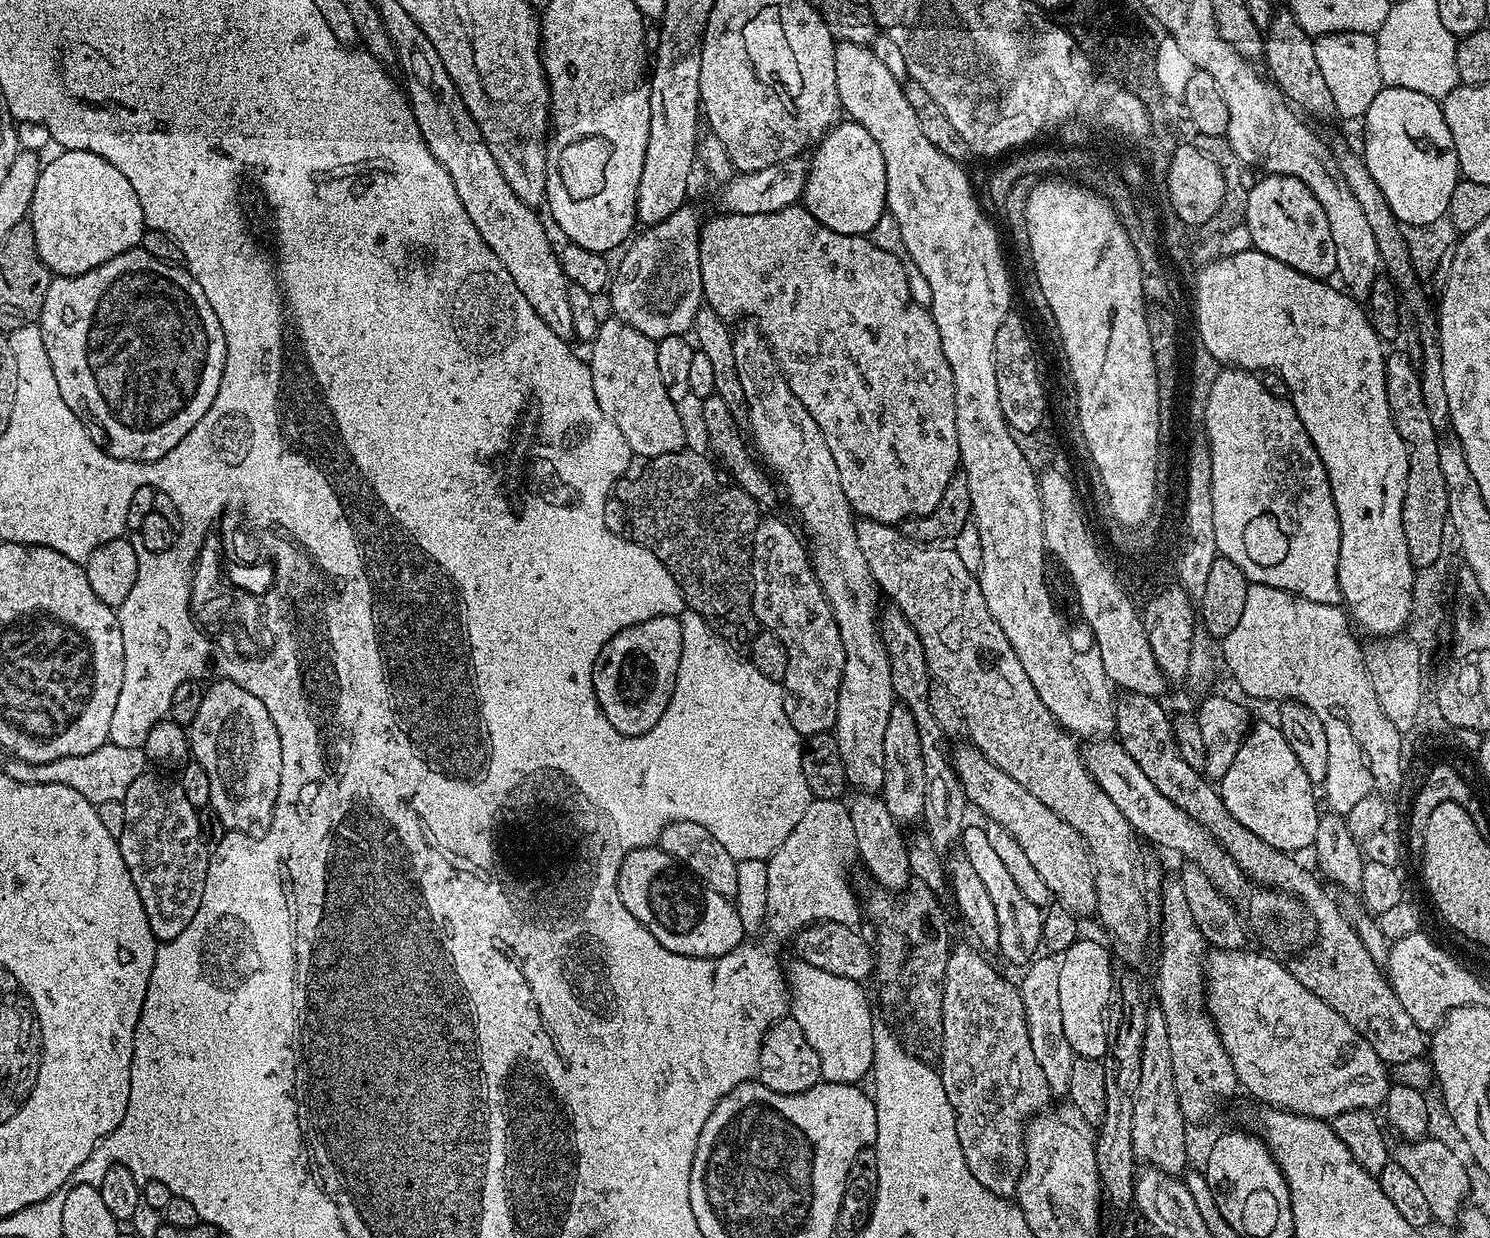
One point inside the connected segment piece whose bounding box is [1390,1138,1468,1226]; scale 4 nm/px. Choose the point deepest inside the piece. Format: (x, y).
(1441, 1176)

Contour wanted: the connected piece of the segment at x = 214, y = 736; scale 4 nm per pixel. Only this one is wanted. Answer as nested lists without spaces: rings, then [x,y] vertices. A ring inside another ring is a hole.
[[[217,679],[215,682],[209,683],[204,688],[204,697],[198,709],[198,714],[190,725],[190,752],[194,760],[202,766],[203,770],[206,770],[206,775],[210,780],[210,808],[216,811],[217,818],[225,824],[223,827],[229,832],[241,832],[247,836],[261,836],[263,832],[267,832],[269,826],[272,825],[276,799],[278,798],[278,786],[282,782],[282,742],[278,738],[278,730],[274,726],[266,706],[258,697],[250,694],[250,690],[246,690],[241,684],[236,684],[233,680]]]

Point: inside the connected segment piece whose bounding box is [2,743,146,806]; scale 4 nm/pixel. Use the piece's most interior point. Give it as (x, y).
(103, 776)

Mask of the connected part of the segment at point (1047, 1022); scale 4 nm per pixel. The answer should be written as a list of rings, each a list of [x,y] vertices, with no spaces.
[[[1041,955],[1023,969],[1024,977],[1018,980],[1018,987],[1022,994],[1022,1006],[1026,1010],[1026,1026],[1030,1030],[1030,1047],[1034,1050],[1034,1058],[1038,1058],[1042,1074],[1046,1074],[1053,1097],[1064,1098],[1068,1094],[1070,1074],[1074,1071],[1077,1055],[1072,1052],[1066,1040],[1065,1027],[1062,1026],[1061,999],[1058,996],[1059,968],[1060,960],[1055,955]]]

